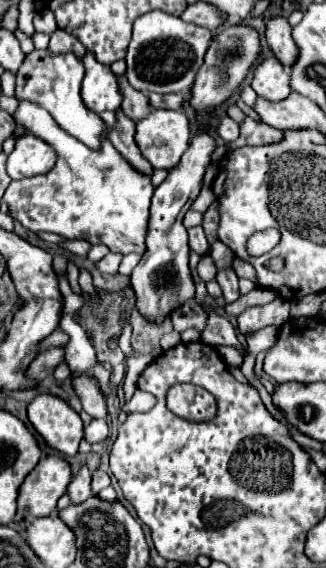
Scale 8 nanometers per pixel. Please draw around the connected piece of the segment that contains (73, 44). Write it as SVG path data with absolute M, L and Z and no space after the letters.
M60 27L50 35L50 45L48 45L48 49L52 49L52 53L68 53L68 51L72 51L72 53L76 53L78 57L84 57L84 53L86 53L86 47L84 47L74 35L66 33L66 31L60 29Z

